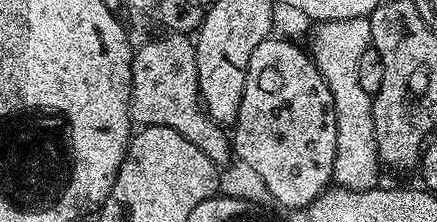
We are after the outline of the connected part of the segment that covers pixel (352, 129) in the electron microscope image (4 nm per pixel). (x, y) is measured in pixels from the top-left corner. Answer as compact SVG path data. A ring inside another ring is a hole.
M370 18L324 19L314 24L309 54L315 60L329 93L333 93L333 105L337 117L337 157L333 157L334 186L350 191L368 191L380 186L379 150L375 140L373 125L373 96L365 93L361 80L357 77L357 65L361 65L361 53L371 46Z

